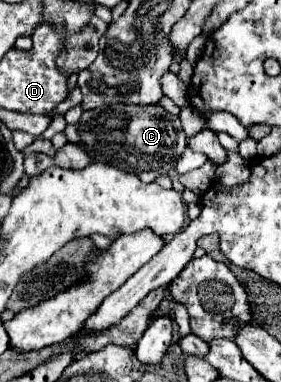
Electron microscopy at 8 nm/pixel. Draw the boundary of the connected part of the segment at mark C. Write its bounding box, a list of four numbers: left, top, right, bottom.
[65,104,187,182]

